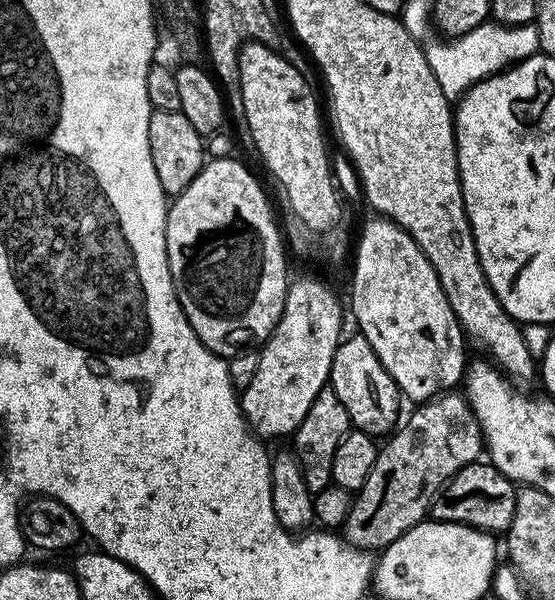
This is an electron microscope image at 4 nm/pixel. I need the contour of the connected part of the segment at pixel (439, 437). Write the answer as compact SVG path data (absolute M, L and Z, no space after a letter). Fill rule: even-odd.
M449 391L441 394L437 398L433 398L429 402L419 404L417 409L406 421L404 422L385 440L385 445L382 445L378 450L374 461L374 466L370 469L370 475L367 476L366 483L363 484L360 490L357 490L356 496L353 498L350 514L348 514L346 523L341 526L341 534L348 545L352 545L355 549L363 549L365 551L383 551L388 545L396 541L410 529L416 526L420 521L425 520L431 508L431 501L436 497L436 494L443 488L444 483L449 481L454 474L457 473L462 467L468 466L471 462L479 460L483 454L483 433L480 424L477 422L471 407L468 405L467 398L454 391Z

